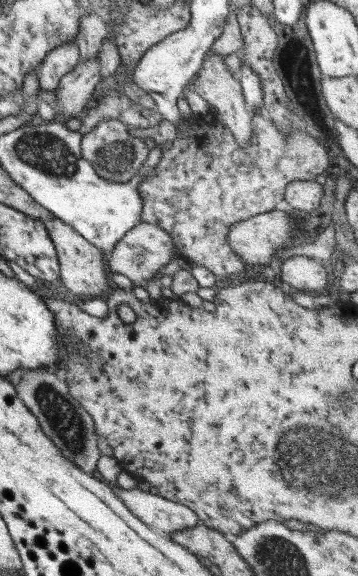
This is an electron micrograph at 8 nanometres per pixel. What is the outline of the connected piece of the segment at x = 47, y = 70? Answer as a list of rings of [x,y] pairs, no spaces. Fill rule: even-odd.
[[[77,39],[54,48],[38,68],[37,78],[42,90],[56,90],[63,76],[72,72],[80,60]]]

